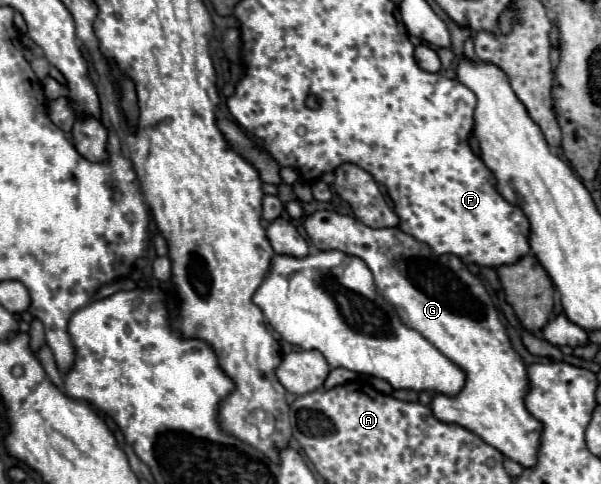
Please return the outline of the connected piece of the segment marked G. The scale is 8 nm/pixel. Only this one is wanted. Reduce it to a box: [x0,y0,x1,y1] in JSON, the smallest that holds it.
[305,211,541,467]

